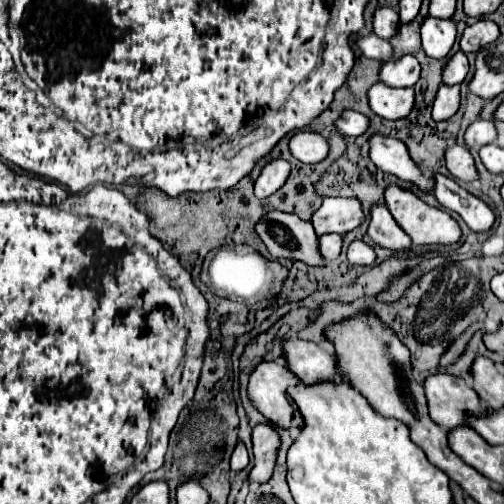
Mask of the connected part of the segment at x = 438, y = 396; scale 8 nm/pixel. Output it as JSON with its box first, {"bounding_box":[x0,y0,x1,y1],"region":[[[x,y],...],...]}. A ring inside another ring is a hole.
{"bounding_box":[424,373,484,429],"region":[[[432,373],[424,381],[430,417],[444,429],[464,423],[466,413],[484,413],[476,391],[462,379],[450,373]]]}

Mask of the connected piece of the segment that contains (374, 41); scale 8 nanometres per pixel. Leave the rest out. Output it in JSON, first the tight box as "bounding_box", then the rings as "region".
{"bounding_box":[356,35,392,59],"region":[[[376,35],[356,37],[356,45],[358,45],[358,49],[362,51],[364,57],[370,57],[370,59],[390,59],[392,57],[390,43],[376,37]]]}

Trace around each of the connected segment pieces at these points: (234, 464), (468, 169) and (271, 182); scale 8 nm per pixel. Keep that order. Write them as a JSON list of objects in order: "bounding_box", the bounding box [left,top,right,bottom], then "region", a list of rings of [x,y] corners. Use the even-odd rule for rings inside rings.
[{"bounding_box":[230,441,248,471],"region":[[[238,441],[234,447],[234,453],[232,453],[232,459],[230,459],[230,467],[232,467],[232,471],[240,471],[246,465],[248,465],[248,451],[246,451],[244,443]]]},{"bounding_box":[444,145,478,183],"region":[[[464,145],[448,147],[444,157],[446,157],[446,169],[450,171],[452,177],[466,181],[466,183],[472,179],[478,179],[478,173],[474,167],[474,157],[470,155],[470,151]]]},{"bounding_box":[254,159,290,199],"region":[[[270,159],[262,167],[258,179],[254,181],[256,197],[258,199],[266,199],[274,191],[278,191],[286,183],[288,175],[290,175],[290,163],[288,161],[284,161],[284,159]]]}]

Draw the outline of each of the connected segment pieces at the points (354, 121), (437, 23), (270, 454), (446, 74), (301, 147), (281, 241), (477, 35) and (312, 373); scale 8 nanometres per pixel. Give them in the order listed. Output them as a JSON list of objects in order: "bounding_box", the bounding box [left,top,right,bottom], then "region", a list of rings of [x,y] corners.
[{"bounding_box":[336,109,368,137],"region":[[[344,109],[342,115],[336,119],[336,129],[342,135],[348,137],[358,137],[368,129],[368,119],[362,113],[356,113],[352,109]]]},{"bounding_box":[420,17,456,59],"region":[[[426,17],[420,25],[420,37],[422,37],[422,49],[428,57],[442,59],[448,55],[450,47],[456,39],[456,25],[450,19],[434,19]]]},{"bounding_box":[248,423,280,483],"region":[[[260,423],[252,429],[252,453],[254,465],[248,473],[248,481],[266,483],[272,475],[274,461],[276,461],[276,445],[280,445],[280,437],[274,425]]]},{"bounding_box":[442,51,468,85],"region":[[[462,51],[454,53],[442,69],[442,83],[446,85],[460,85],[468,73],[468,59]]]},{"bounding_box":[288,131,328,163],"region":[[[296,131],[288,141],[288,149],[302,163],[318,163],[328,155],[326,139],[314,131]]]},{"bounding_box":[254,211,322,265],"region":[[[268,211],[256,225],[254,231],[276,259],[300,259],[308,265],[322,265],[318,253],[318,237],[310,221],[300,219],[294,213]]]},{"bounding_box":[460,19,500,53],"region":[[[478,19],[476,23],[472,23],[472,25],[468,25],[464,29],[462,39],[460,39],[460,49],[464,53],[478,51],[480,47],[494,43],[498,35],[500,35],[500,31],[498,31],[498,25],[494,21],[490,21],[490,19]]]},{"bounding_box":[282,339,344,385],"region":[[[284,339],[282,351],[284,351],[286,367],[292,373],[296,373],[296,377],[306,385],[328,379],[344,379],[342,373],[336,369],[336,357],[320,349],[312,341]]]}]

